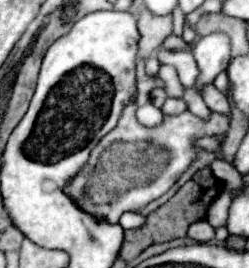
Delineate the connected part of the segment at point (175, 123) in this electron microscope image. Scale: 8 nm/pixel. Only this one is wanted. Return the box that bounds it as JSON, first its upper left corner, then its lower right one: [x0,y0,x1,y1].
[64,97,230,225]

